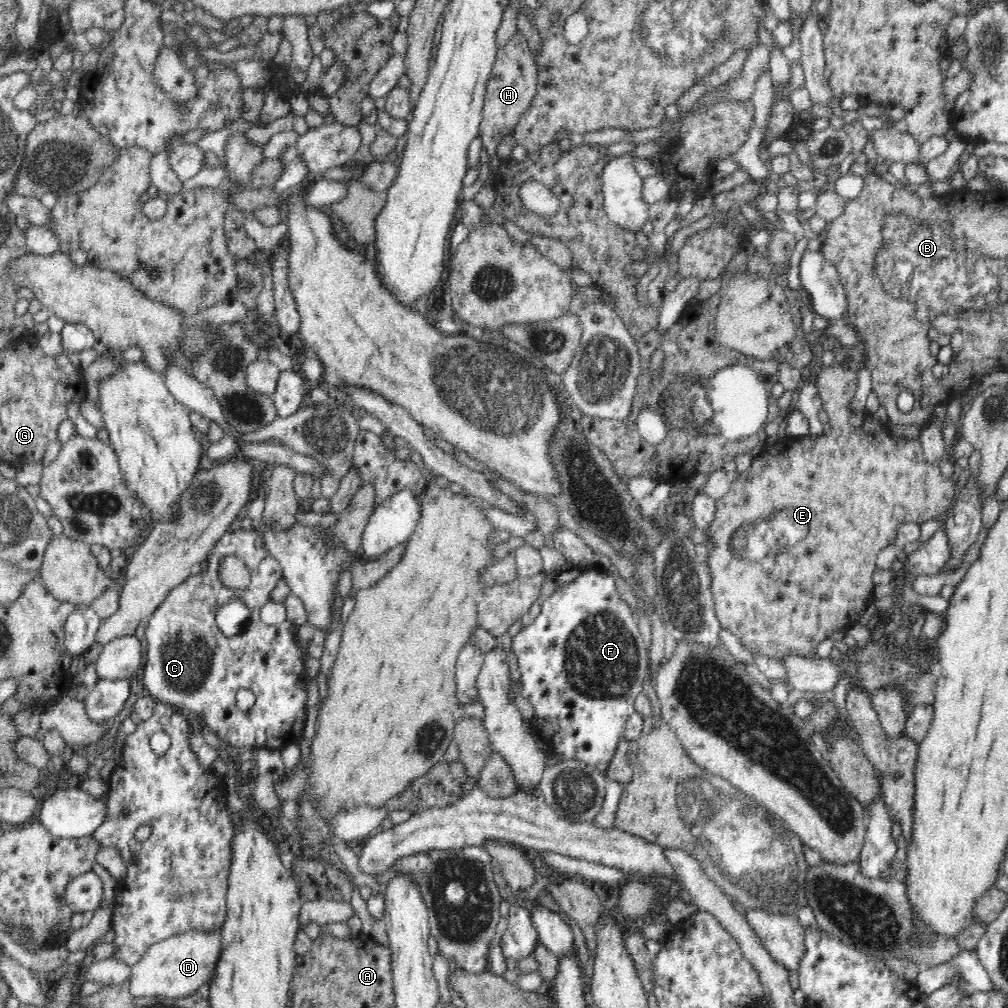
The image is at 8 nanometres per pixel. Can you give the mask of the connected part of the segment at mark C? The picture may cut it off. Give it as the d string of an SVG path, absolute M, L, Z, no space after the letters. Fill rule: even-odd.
M254 529L227 531L215 544L213 551L205 559L205 569L187 576L184 582L175 586L166 596L163 604L147 620L146 626L146 666L144 666L145 692L156 702L171 705L177 712L184 712L195 719L201 716L206 729L214 733L224 745L237 749L278 749L297 743L303 737L306 719L307 684L310 680L305 670L305 657L295 628L290 624L268 626L261 622L262 606L270 602L270 592L283 578L282 567L262 545L262 539ZM234 554L245 561L250 572L250 584L244 590L224 587L218 579L218 565L222 556ZM232 600L242 601L251 611L249 629L238 636L226 637L216 625L218 610ZM240 689L252 690L256 696L254 705L246 712L236 707L236 692Z

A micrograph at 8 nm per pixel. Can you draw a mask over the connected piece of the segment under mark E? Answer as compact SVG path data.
M826 367L826 370L824 370L824 372L826 372L826 378L828 378L828 380L815 381L820 395L820 401L822 401L822 409L826 411L826 414L829 418L831 433L829 435L825 435L824 433L822 433L821 435L808 434L801 437L791 437L790 435L786 434L786 436L780 439L778 442L773 442L772 444L765 444L758 456L754 457L750 468L747 471L744 471L739 474L735 478L735 480L731 482L731 486L728 492L724 496L722 496L722 498L718 498L718 500L715 500L712 522L710 522L708 526L706 526L706 529L702 530L708 537L713 538L713 540L715 541L715 547L712 549L708 549L709 557L707 558L706 563L708 563L709 572L710 575L712 575L711 589L715 601L715 614L717 615L720 625L722 626L722 628L729 630L734 636L738 637L738 639L742 641L743 647L746 650L750 651L753 655L754 652L756 652L757 654L762 654L775 658L775 660L778 661L783 661L783 658L788 653L790 653L790 655L800 655L805 657L810 656L810 654L816 652L818 645L825 639L828 639L834 632L842 629L846 630L849 626L853 626L854 624L856 624L856 620L858 620L860 614L862 614L862 611L867 608L869 602L873 601L874 584L872 583L872 573L874 572L874 570L876 570L876 568L878 568L876 567L876 555L885 546L888 546L888 544L891 544L893 542L896 536L896 527L899 527L902 523L908 522L921 524L932 518L944 515L944 512L949 512L952 506L952 502L955 498L955 494L958 490L958 487L955 483L955 479L944 477L940 473L940 469L938 469L938 466L926 462L926 459L924 458L923 446L919 439L896 439L896 437L888 434L888 431L886 431L884 425L880 425L876 420L874 420L873 415L862 410L856 410L856 412L854 410L851 410L850 402L852 398L854 398L854 393L857 390L857 380L832 380L832 378L830 378L830 372L828 372L828 370L830 370L830 368L828 367Z

